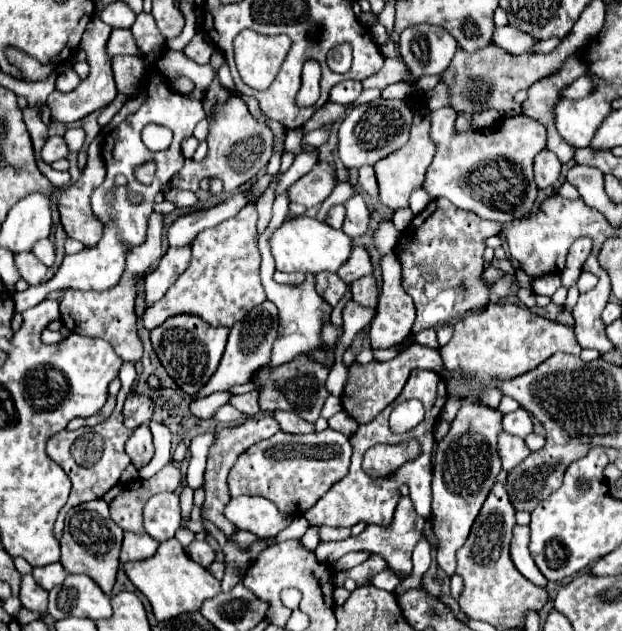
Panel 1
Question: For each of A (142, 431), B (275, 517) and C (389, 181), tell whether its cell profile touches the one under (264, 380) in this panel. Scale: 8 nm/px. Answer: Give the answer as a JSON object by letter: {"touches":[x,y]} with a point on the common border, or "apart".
{"A":"apart","B":"apart","C":"apart"}

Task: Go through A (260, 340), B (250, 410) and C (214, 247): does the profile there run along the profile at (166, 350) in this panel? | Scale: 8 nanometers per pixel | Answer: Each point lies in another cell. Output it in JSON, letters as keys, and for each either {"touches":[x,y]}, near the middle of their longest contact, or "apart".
{"A":{"touches":[217,364]},"B":"apart","C":{"touches":[193,315]}}

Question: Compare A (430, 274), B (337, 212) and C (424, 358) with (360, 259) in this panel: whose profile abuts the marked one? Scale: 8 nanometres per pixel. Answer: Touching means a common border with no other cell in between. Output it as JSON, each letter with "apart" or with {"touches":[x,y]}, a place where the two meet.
{"A":"apart","B":"apart","C":"apart"}

